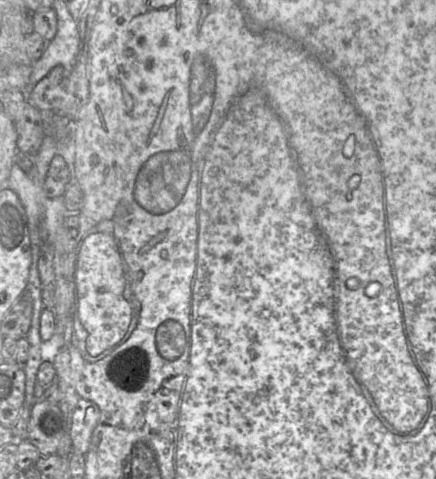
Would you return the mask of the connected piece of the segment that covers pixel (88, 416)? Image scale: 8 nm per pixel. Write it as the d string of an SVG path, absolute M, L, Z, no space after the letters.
M80 398L73 411L70 428L72 452L86 455L99 418L98 406L92 401Z

